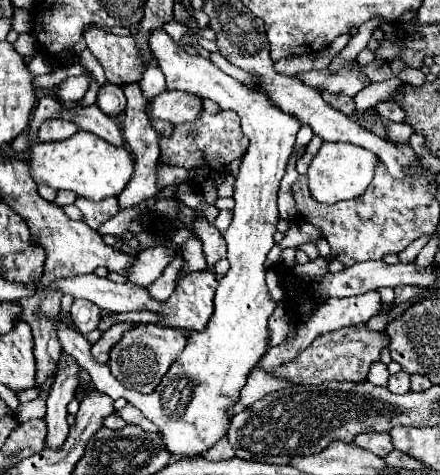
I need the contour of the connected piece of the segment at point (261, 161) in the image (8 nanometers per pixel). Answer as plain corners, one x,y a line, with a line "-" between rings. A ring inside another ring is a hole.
154,29
150,33
148,47
150,47
150,53
154,55
158,67
162,69
162,73
166,77
166,89
168,91
182,89
182,91
194,93
194,95
198,95
202,99
212,99
222,109
236,111
240,115
240,119
242,119
242,131
250,139
250,147
248,147
246,155
244,155
244,159
242,159
240,171
238,171
236,181
234,181
234,201
236,201
234,217
232,217
230,227
222,233
226,243
228,243
230,271
224,275
224,279
220,281
220,285
216,289
216,297
214,297
216,309
214,309
214,315
208,321
208,327
204,331
192,331
184,351
180,353
180,357
168,369
166,377
160,381
160,385
150,395
142,395
142,393
130,391
122,383
118,383
106,365
100,365
100,363
96,363
92,359
90,343
78,331
66,327
64,323
58,323
58,339
62,343
62,349
66,353
70,353
82,365
82,369
86,369
90,373
92,383
94,383
94,387
100,393
106,393
112,399
118,399
118,397
128,399
128,403
138,407
148,421
158,425
164,449
170,451
170,455
174,459
184,459
184,457
202,455
206,449
210,449
216,441
220,441
228,433
228,427
230,427
228,409
238,403
240,389
246,385
246,379
248,379
252,367
262,359
262,355
268,349
268,317
272,315
276,305
270,301
270,293
268,293
265,281
266,268
264,263
267,254
276,244
276,241
274,241
274,233
276,233
276,225
278,225
276,193
278,193
280,179
284,177
288,159
292,155
300,123
296,121
296,117
290,117
290,115
282,113
276,105
272,105
262,91
246,89
242,83
238,83
230,75
222,73
212,61
208,61
208,59
204,59
200,55
194,55
194,57
188,55
164,29

